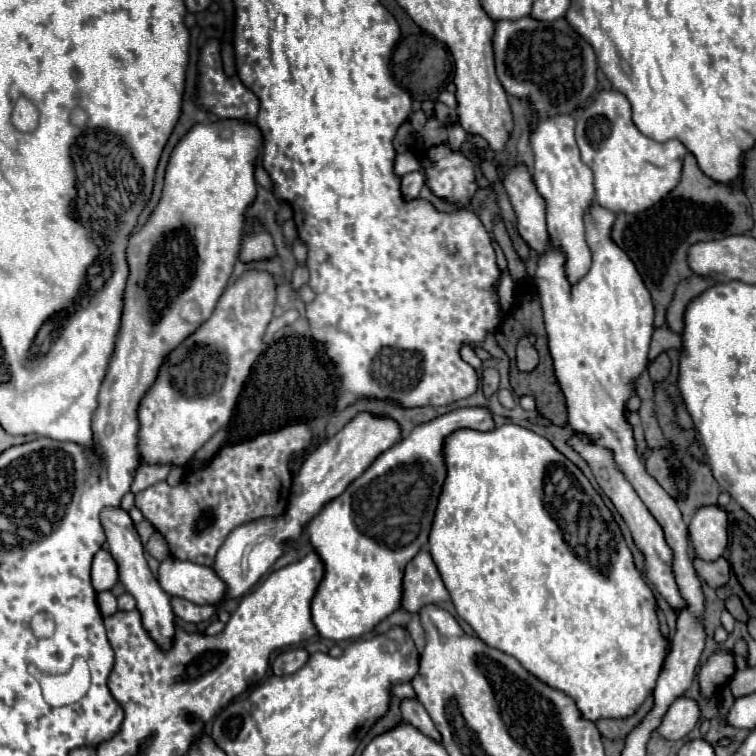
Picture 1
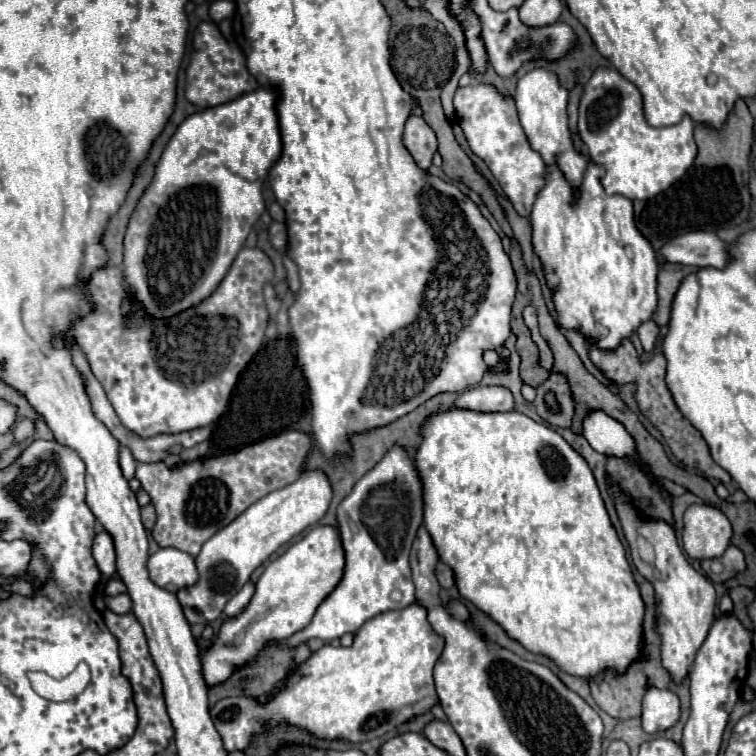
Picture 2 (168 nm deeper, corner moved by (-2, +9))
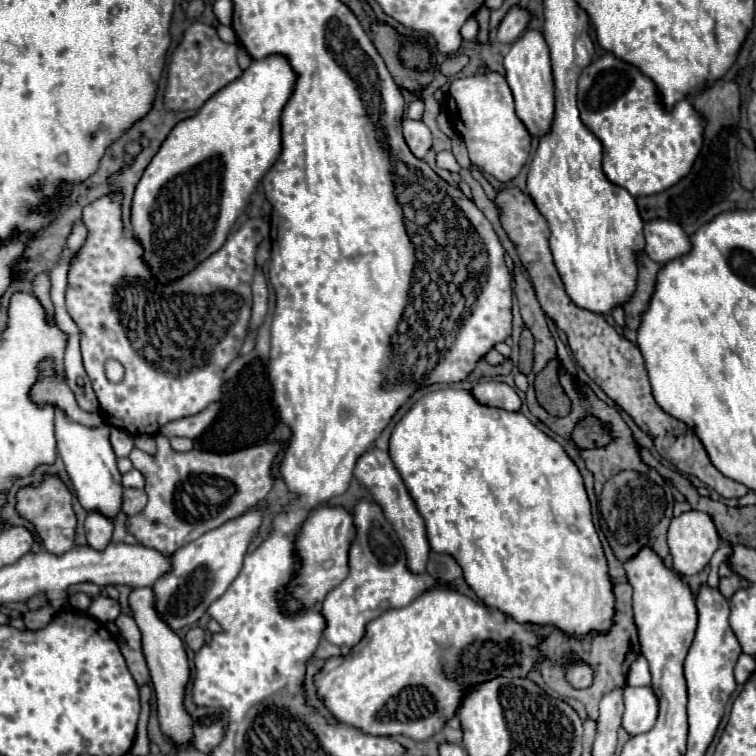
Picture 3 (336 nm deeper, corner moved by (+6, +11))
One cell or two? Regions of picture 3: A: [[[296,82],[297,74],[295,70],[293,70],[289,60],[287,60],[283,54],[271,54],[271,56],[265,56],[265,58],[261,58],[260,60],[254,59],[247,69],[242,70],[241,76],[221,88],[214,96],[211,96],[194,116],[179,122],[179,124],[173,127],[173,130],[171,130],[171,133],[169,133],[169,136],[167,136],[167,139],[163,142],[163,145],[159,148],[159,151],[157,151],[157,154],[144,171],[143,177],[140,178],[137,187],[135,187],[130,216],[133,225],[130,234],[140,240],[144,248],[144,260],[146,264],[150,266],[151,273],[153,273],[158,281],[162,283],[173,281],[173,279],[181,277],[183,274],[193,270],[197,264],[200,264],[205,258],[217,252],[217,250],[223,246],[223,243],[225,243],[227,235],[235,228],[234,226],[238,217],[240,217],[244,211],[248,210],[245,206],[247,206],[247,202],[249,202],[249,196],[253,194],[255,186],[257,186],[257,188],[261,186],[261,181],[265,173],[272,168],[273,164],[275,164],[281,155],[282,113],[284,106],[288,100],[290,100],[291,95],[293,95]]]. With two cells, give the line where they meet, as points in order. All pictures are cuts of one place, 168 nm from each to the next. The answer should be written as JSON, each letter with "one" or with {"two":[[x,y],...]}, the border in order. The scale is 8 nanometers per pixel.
{"A":"one"}

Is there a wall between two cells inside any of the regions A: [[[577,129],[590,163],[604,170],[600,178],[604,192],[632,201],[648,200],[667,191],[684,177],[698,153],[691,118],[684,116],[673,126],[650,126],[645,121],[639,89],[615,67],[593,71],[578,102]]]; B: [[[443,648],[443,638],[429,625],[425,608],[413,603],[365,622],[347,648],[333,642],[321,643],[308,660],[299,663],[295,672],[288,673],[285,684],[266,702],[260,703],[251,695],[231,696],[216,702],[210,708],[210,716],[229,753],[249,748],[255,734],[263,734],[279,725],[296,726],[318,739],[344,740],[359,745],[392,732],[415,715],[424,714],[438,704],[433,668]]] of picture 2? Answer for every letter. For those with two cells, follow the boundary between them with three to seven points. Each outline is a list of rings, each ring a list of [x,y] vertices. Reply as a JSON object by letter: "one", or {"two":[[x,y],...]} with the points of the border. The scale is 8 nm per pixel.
{"A":"one","B":"one"}

